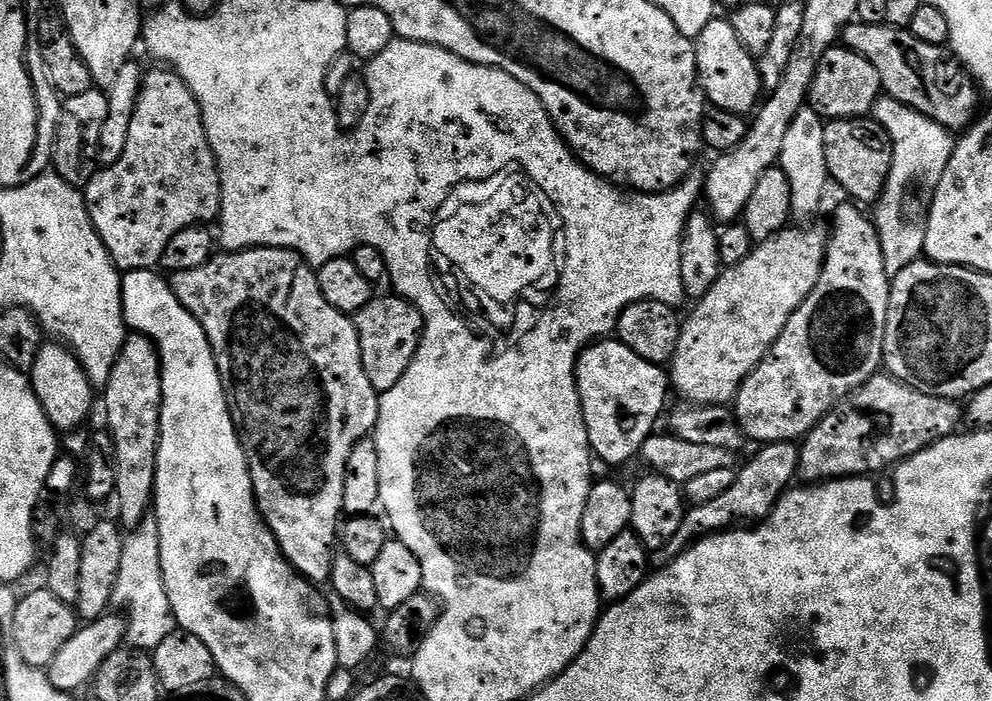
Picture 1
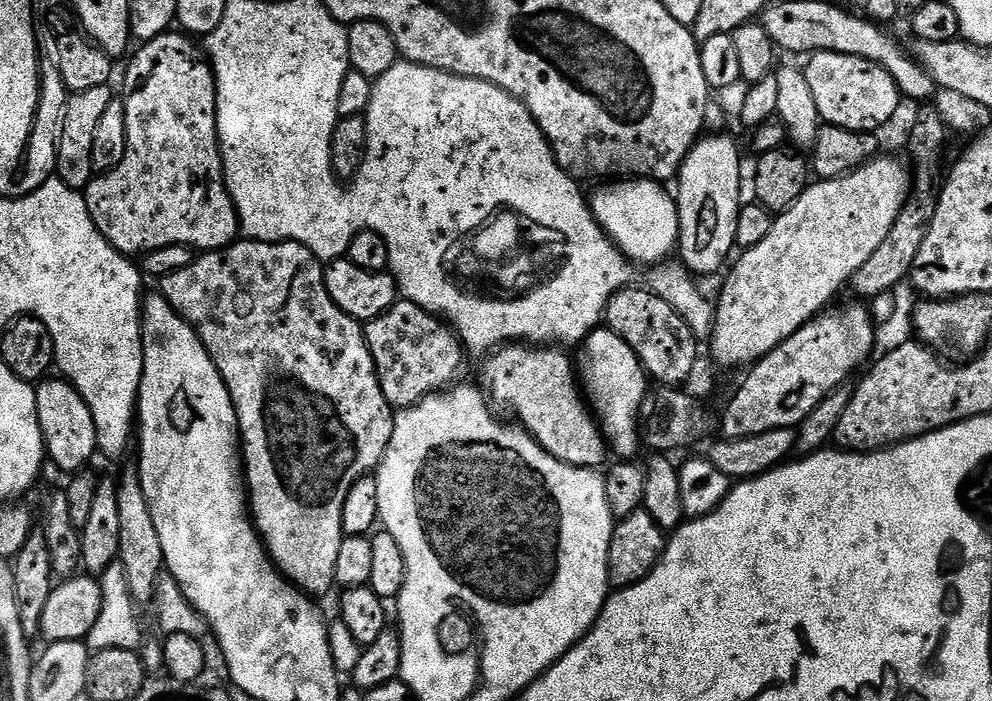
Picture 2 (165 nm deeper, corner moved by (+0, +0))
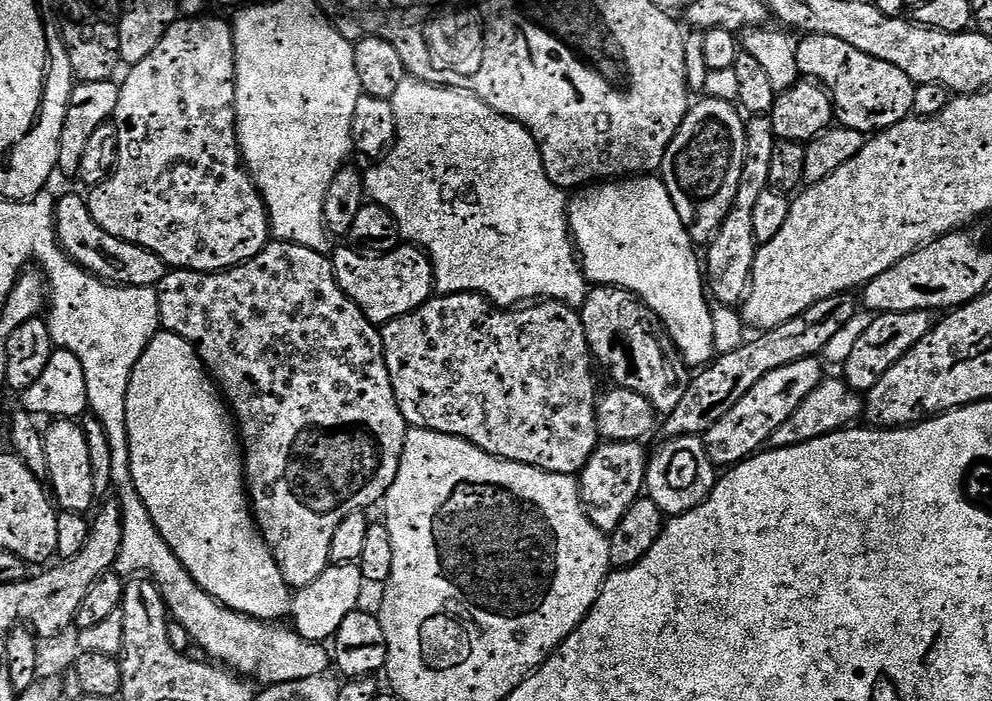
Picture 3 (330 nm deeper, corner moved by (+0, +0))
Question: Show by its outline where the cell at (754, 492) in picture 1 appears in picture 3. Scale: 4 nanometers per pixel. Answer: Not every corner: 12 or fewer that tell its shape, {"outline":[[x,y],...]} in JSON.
{"outline":[[881,312],[842,366],[866,394],[932,330],[931,312]]}

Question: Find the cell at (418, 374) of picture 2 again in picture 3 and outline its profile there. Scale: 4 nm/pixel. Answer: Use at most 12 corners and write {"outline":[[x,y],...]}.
{"outline":[[449,292],[383,325],[412,428],[576,476],[581,313]]}

